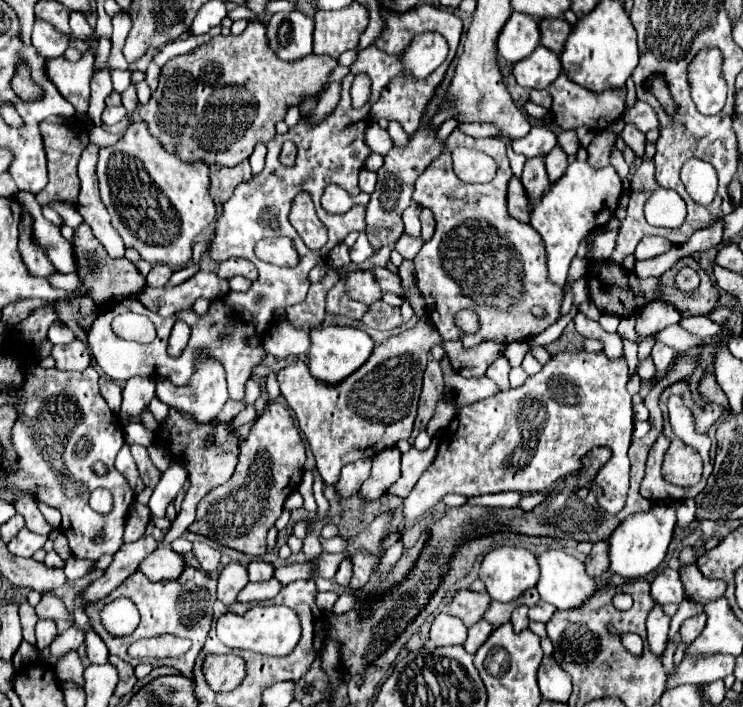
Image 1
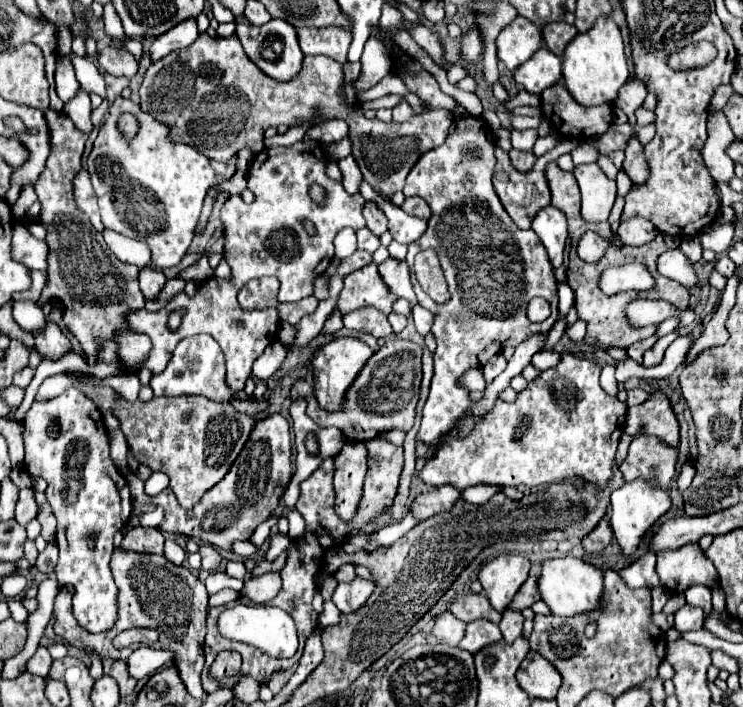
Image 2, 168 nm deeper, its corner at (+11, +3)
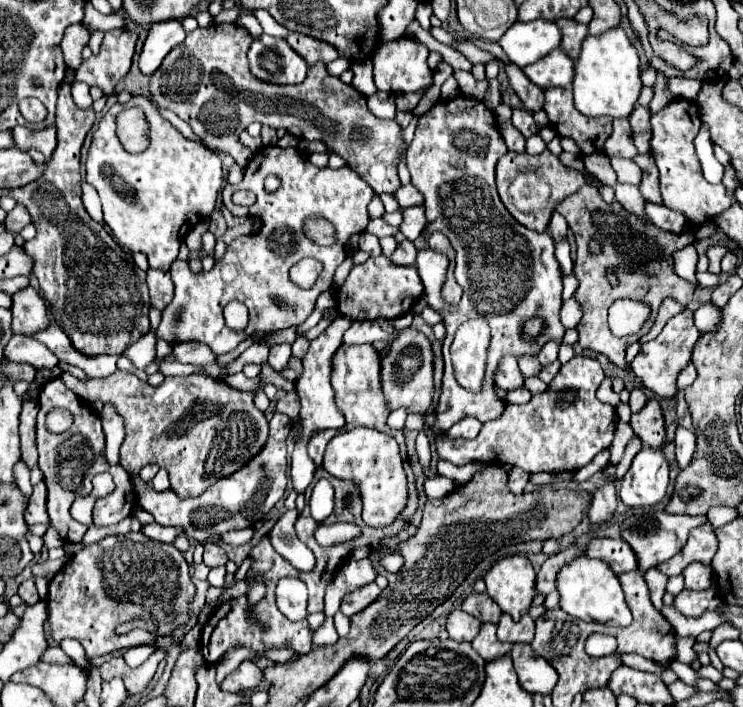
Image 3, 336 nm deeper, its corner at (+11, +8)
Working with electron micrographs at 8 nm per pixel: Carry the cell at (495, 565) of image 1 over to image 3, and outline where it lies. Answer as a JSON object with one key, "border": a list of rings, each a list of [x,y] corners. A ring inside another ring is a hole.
{"border":[[[509,555],[497,561],[483,577],[487,595],[495,599],[503,613],[519,619],[531,605],[535,593],[535,569],[523,555]]]}

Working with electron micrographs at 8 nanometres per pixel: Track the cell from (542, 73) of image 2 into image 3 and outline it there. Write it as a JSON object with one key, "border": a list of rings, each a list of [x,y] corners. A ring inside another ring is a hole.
{"border":[[[557,49],[545,55],[545,59],[525,67],[523,73],[541,89],[567,87],[573,81],[573,61],[563,53],[563,49]]]}

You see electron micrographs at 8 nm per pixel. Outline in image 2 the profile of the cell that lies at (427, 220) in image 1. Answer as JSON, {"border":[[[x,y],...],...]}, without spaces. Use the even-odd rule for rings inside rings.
{"border":[[[405,198],[405,202],[403,202],[401,208],[403,208],[407,214],[417,216],[417,218],[423,218],[423,220],[429,220],[429,216],[431,216],[427,202],[421,200],[421,198]]]}

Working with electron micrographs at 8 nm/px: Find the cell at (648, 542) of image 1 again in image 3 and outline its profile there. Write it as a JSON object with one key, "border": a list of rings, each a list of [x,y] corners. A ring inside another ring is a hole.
{"border":[[[643,447],[627,475],[621,479],[619,499],[629,509],[653,507],[665,499],[669,487],[669,465],[663,451]]]}

